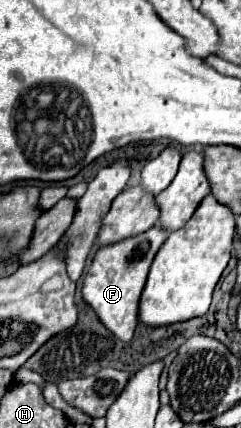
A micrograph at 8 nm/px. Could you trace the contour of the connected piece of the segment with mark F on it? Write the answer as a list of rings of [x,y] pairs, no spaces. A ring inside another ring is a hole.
[[[159,225],[151,227],[149,231],[135,235],[131,239],[101,247],[93,261],[91,267],[85,275],[83,281],[83,299],[87,301],[87,305],[97,313],[99,321],[115,335],[119,337],[123,343],[129,343],[133,337],[133,331],[137,327],[137,305],[139,305],[139,295],[145,287],[147,281],[147,273],[151,267],[151,261],[155,257],[155,253],[159,251],[159,247],[165,243],[167,239],[167,231],[161,229]]]

